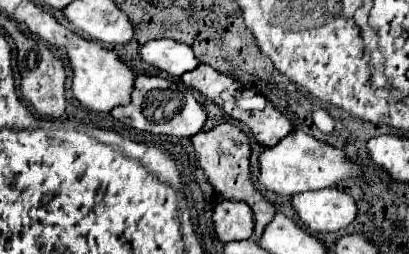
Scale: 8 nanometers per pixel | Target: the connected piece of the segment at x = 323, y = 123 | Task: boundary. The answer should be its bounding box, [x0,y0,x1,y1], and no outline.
[314,110,334,134]

